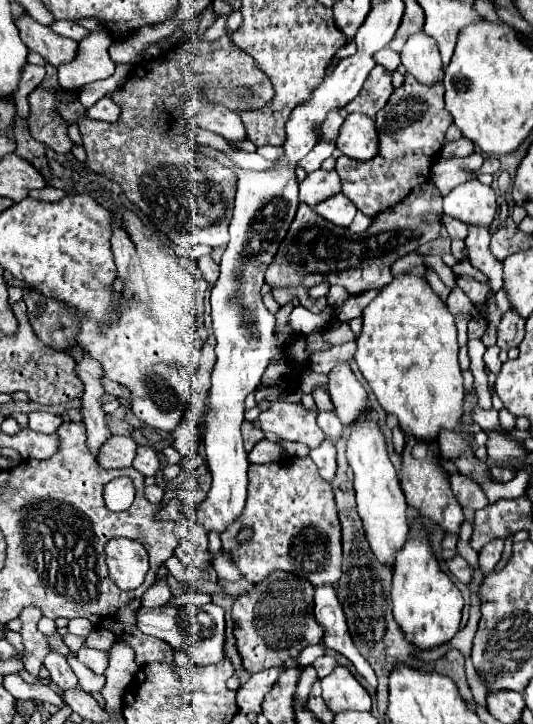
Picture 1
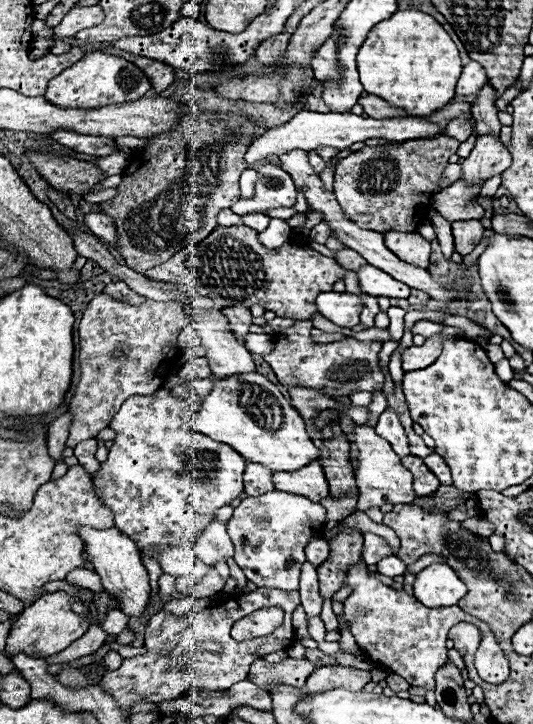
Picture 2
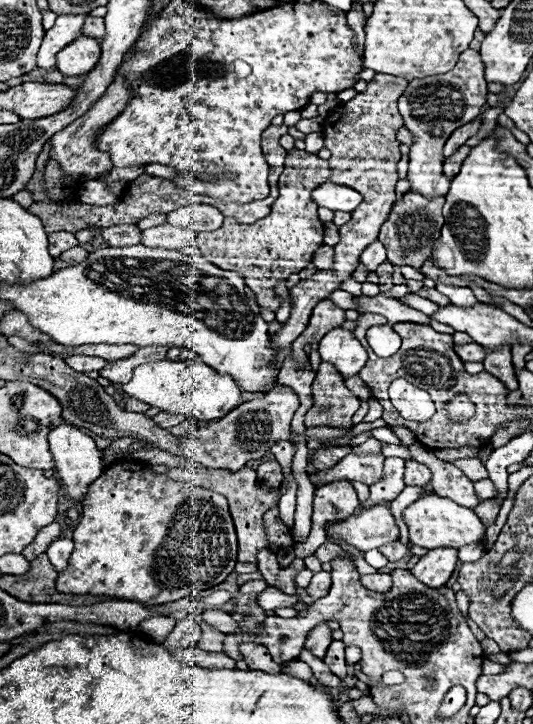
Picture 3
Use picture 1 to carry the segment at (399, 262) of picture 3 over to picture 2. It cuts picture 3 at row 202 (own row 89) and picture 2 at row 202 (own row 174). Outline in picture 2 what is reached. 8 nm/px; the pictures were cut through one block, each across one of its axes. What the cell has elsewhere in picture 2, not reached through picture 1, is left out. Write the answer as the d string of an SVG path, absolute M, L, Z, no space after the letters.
M438 136L432 140L408 140L388 142L386 146L364 146L358 152L348 154L336 164L334 194L360 228L374 232L416 232L420 218L426 214L436 182L442 178L448 158L456 154L460 142L450 136Z

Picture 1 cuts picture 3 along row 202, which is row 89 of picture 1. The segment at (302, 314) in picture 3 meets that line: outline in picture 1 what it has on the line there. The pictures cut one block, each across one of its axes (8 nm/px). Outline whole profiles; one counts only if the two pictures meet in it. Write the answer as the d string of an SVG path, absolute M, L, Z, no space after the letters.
M374 66L374 70L366 78L360 94L352 102L348 102L348 106L344 106L344 110L362 112L362 114L374 118L376 112L380 108L384 108L384 104L388 102L392 90L394 90L394 86L392 86L390 72L384 66Z

